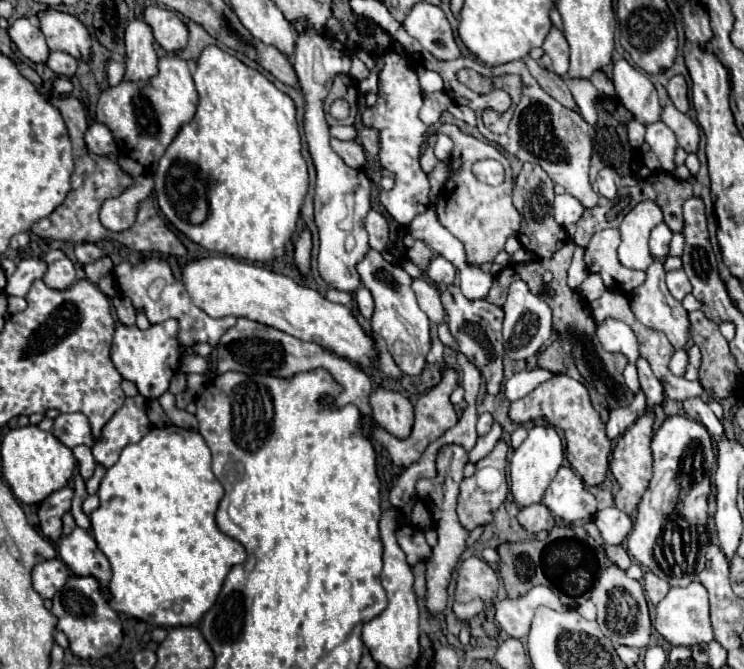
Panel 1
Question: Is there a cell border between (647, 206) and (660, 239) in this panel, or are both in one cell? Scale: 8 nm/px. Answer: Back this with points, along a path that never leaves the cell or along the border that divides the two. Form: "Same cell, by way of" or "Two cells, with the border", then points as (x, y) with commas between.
Two cells, with the border (655, 259), (654, 257), (652, 257), (652, 253), (650, 251), (650, 235), (652, 229), (656, 227), (656, 225), (659, 225), (663, 222)

